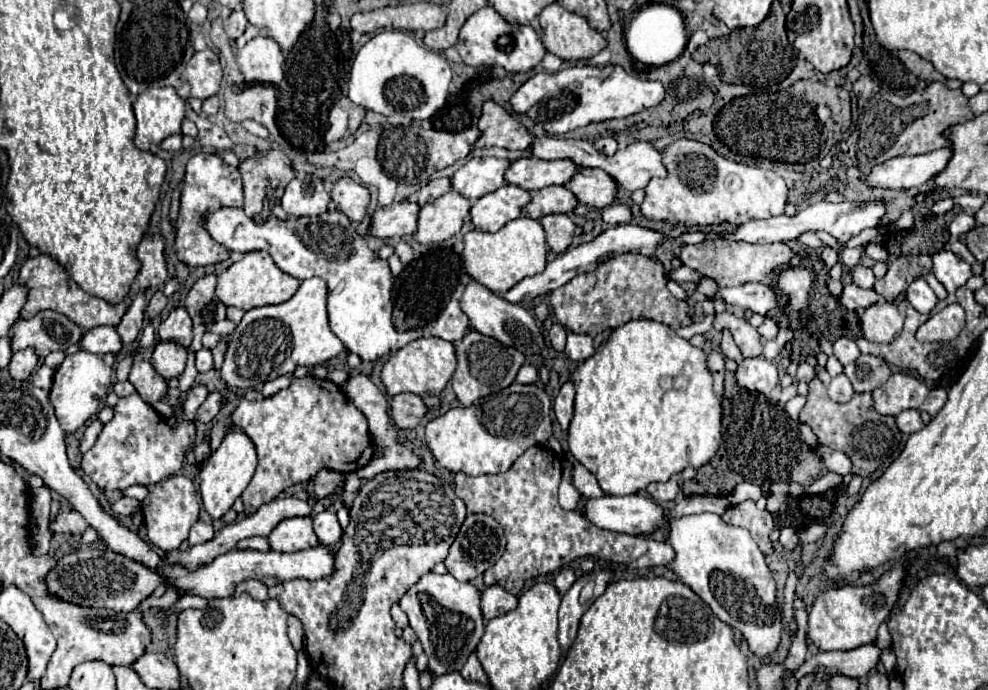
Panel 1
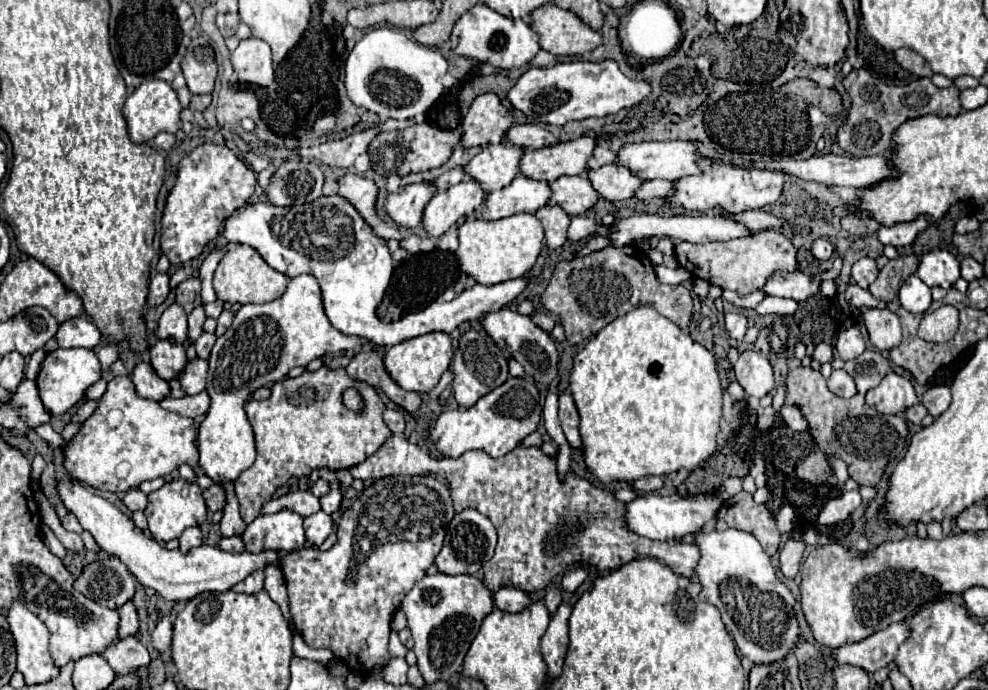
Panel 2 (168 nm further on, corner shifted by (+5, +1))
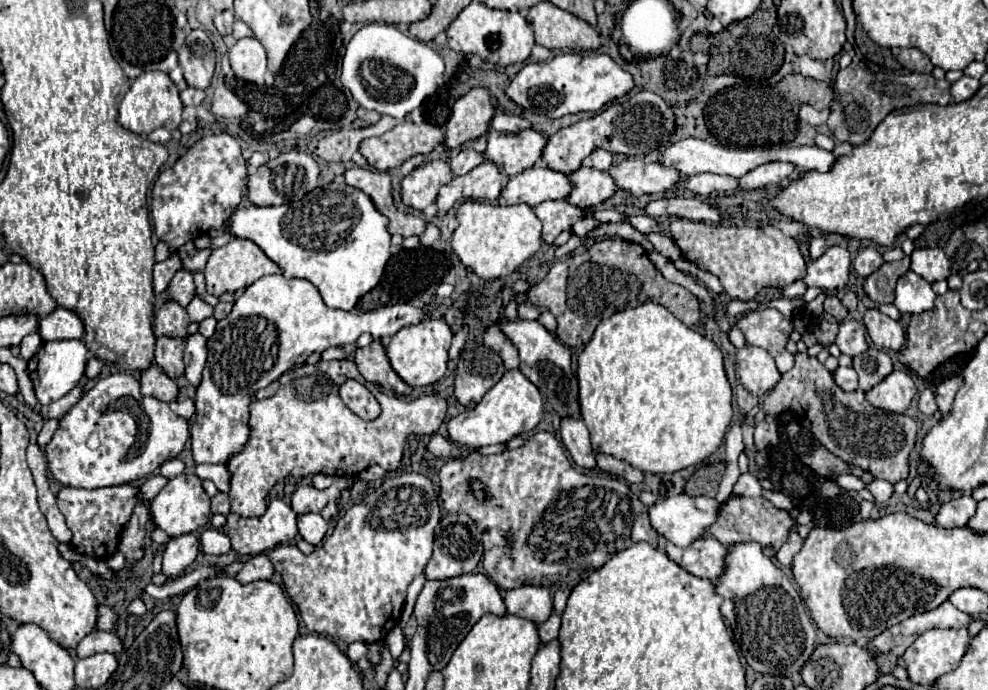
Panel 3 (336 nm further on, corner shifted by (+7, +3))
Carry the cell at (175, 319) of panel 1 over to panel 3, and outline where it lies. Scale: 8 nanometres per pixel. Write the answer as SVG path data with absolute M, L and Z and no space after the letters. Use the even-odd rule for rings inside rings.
M166 301L154 315L154 333L166 335L166 337L186 337L190 319L184 307L180 307L176 301Z

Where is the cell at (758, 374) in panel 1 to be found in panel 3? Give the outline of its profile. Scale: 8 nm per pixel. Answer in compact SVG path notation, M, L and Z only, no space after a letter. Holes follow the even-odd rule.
M744 345L742 349L738 349L736 373L744 389L748 389L756 397L764 397L782 377L768 351L752 345Z

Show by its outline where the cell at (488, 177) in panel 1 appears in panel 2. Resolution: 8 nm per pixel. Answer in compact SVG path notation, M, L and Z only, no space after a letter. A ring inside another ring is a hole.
M504 143L488 145L464 167L464 171L488 193L510 185L518 175L520 155L520 147L506 147Z

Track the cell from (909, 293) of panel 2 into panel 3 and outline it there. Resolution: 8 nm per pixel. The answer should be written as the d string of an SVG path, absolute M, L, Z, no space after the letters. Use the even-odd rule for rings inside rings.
M908 271L898 279L894 305L898 307L900 313L906 313L906 315L924 313L934 307L934 299L936 299L936 293L932 291L932 287L914 271Z

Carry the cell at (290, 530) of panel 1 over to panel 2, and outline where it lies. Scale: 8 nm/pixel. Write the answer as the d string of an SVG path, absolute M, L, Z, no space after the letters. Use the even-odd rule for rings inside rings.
M278 511L274 515L256 517L244 531L246 551L260 553L262 549L278 549L284 553L304 549L306 535L302 517L294 511Z

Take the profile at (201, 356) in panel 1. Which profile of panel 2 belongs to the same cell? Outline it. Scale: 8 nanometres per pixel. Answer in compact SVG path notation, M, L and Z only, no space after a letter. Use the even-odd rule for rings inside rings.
M202 333L198 337L198 341L194 343L194 347L196 347L196 353L198 353L200 359L208 359L210 357L214 341L216 341L216 335L212 335L212 333Z

